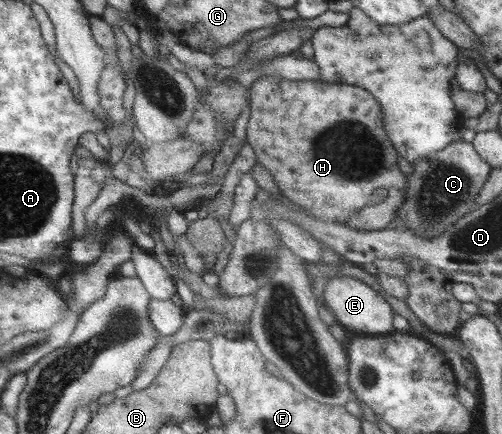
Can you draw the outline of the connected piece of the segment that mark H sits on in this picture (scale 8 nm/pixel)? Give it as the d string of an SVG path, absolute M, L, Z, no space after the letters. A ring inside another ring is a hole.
M261 76L257 78L248 89L250 113L246 124L246 143L251 146L255 153L256 163L271 174L273 181L278 187L281 196L287 198L296 206L304 208L313 217L326 222L341 222L355 230L380 230L392 227L395 224L398 213L396 211L405 201L406 176L401 173L397 166L397 153L387 138L387 132L383 130L383 116L381 116L379 104L375 98L363 88L331 82L299 80L291 81L279 76ZM375 189L383 189L385 197L379 203L371 203L369 199Z

